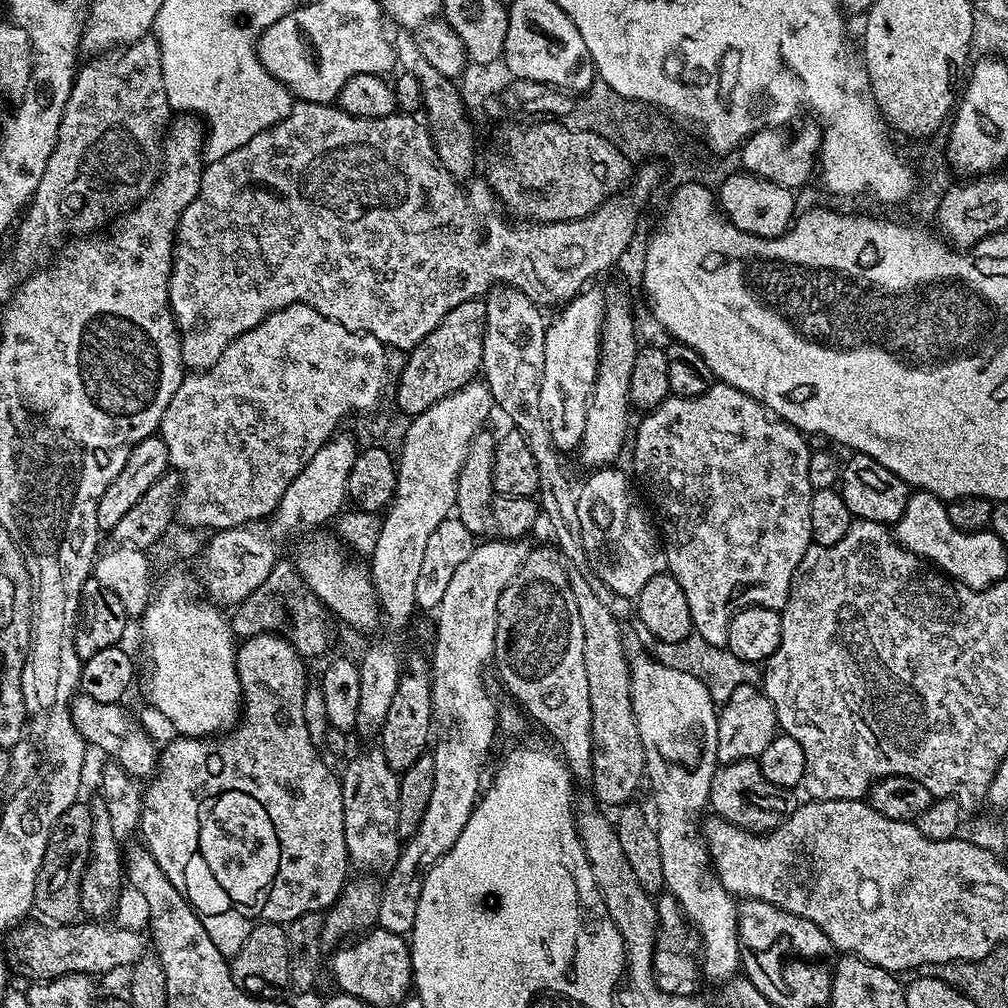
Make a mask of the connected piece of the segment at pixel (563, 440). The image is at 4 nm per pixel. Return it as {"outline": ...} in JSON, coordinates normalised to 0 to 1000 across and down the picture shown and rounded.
{"outline":[[[576,289],[569,294],[556,309],[556,314],[543,322],[541,331],[541,362],[538,365],[537,394],[535,402],[538,414],[546,427],[549,441],[557,449],[574,445],[577,438],[577,427],[581,427],[581,407],[589,387],[589,379],[593,371],[595,358],[595,324],[599,318],[600,296],[591,290]]]}

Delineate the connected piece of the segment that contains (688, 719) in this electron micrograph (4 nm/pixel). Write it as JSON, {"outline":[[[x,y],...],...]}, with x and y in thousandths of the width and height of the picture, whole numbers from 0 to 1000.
{"outline":[[[626,629],[619,632],[619,648],[625,665],[625,692],[629,712],[633,720],[633,732],[637,732],[639,761],[642,777],[647,777],[647,794],[651,797],[649,818],[653,841],[656,844],[657,871],[662,888],[668,889],[675,899],[678,911],[692,926],[696,938],[696,964],[699,969],[713,974],[721,974],[731,967],[735,959],[734,933],[730,929],[731,894],[726,886],[721,885],[710,869],[706,852],[702,849],[702,839],[696,828],[696,809],[694,805],[703,801],[702,789],[704,776],[708,772],[712,755],[712,699],[704,692],[704,685],[688,669],[677,665],[665,665],[647,652],[642,642],[635,640],[635,635]]]}

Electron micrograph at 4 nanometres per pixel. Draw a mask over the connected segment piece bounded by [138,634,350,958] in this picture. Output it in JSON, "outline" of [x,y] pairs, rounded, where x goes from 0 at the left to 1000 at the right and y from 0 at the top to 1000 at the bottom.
{"outline":[[[260,629],[253,631],[247,635],[241,636],[234,644],[234,664],[236,665],[236,673],[238,674],[238,688],[240,691],[240,713],[235,717],[229,726],[225,727],[221,732],[171,732],[167,739],[162,739],[161,749],[158,751],[153,769],[150,771],[148,782],[144,781],[141,786],[141,801],[139,803],[139,819],[138,828],[143,828],[141,833],[142,840],[147,842],[147,846],[153,851],[153,855],[157,855],[160,863],[170,869],[175,880],[180,882],[183,889],[189,897],[190,902],[198,908],[200,919],[204,919],[204,927],[208,927],[208,935],[212,935],[212,938],[216,938],[216,942],[223,950],[229,950],[236,946],[236,942],[240,942],[240,938],[244,935],[244,931],[248,931],[252,920],[251,914],[255,912],[254,905],[258,905],[257,912],[262,915],[273,915],[279,919],[285,919],[292,911],[296,911],[300,907],[308,907],[309,905],[320,906],[328,901],[329,897],[335,890],[347,869],[347,854],[345,852],[345,844],[343,843],[343,827],[341,826],[341,801],[339,800],[339,784],[337,783],[338,775],[321,759],[322,751],[319,749],[318,743],[311,737],[308,732],[308,724],[304,724],[304,708],[302,707],[302,693],[308,682],[306,671],[302,668],[304,662],[303,656],[294,647],[294,642],[289,635],[283,635],[281,631],[269,631],[268,629]]]}

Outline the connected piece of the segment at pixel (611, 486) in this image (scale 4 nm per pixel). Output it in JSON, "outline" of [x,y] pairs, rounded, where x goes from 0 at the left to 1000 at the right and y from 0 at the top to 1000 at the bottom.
{"outline":[[[611,462],[592,464],[579,481],[574,481],[574,521],[586,569],[611,590],[630,593],[649,569],[662,564],[663,555],[659,552],[649,516],[647,520],[642,506],[627,493],[628,477],[624,469],[614,468],[613,465]]]}

